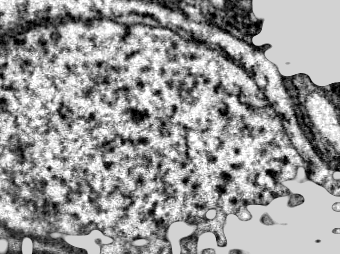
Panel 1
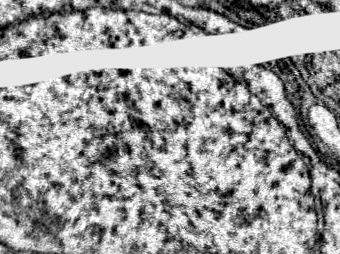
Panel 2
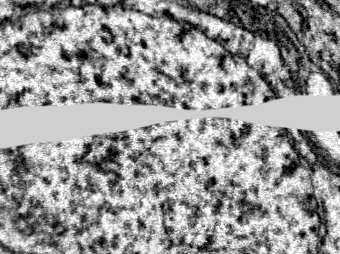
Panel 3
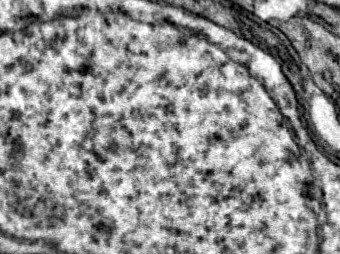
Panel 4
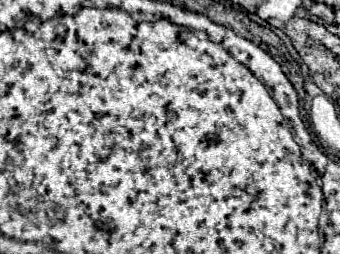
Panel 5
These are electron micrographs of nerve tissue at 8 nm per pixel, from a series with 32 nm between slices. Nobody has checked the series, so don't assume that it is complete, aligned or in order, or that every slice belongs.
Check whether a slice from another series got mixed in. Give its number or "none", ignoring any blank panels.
none

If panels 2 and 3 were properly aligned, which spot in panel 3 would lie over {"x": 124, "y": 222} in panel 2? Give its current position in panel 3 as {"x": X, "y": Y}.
{"x": 125, "y": 234}

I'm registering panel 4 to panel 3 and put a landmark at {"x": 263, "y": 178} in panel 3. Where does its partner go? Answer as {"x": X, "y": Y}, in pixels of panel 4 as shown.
{"x": 262, "y": 169}

